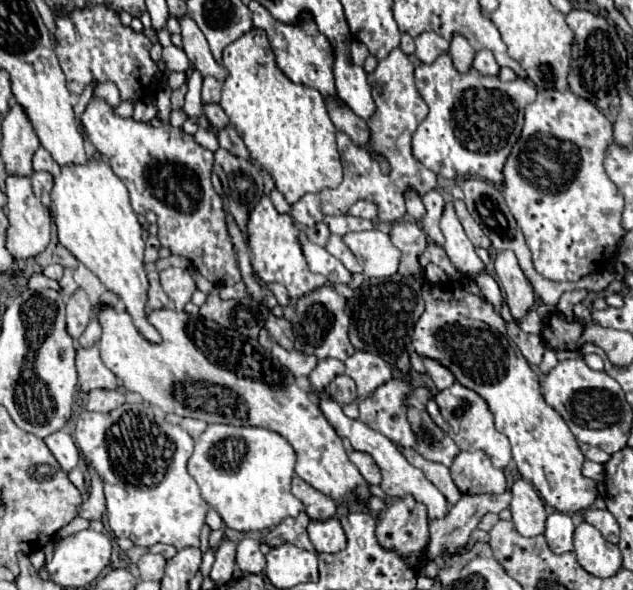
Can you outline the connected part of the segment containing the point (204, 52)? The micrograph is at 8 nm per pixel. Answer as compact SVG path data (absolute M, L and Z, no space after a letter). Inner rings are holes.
M181 18L181 36L183 36L183 50L187 54L187 58L191 60L191 64L195 66L195 70L201 72L201 76L213 76L219 82L223 82L229 72L215 62L215 58L211 56L209 44L205 42L203 32L199 30L199 26L189 18Z

